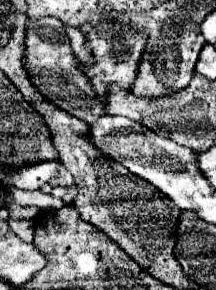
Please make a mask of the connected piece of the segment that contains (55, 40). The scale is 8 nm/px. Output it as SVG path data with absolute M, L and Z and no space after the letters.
M43 17L43 19L29 19L27 21L27 51L25 51L25 69L29 71L31 81L35 87L57 107L65 109L73 117L79 117L85 123L95 123L95 119L103 117L107 113L105 105L99 105L99 97L95 97L95 91L89 89L91 81L87 81L87 75L81 71L77 57L73 55L71 41L67 41L65 25L55 17Z

